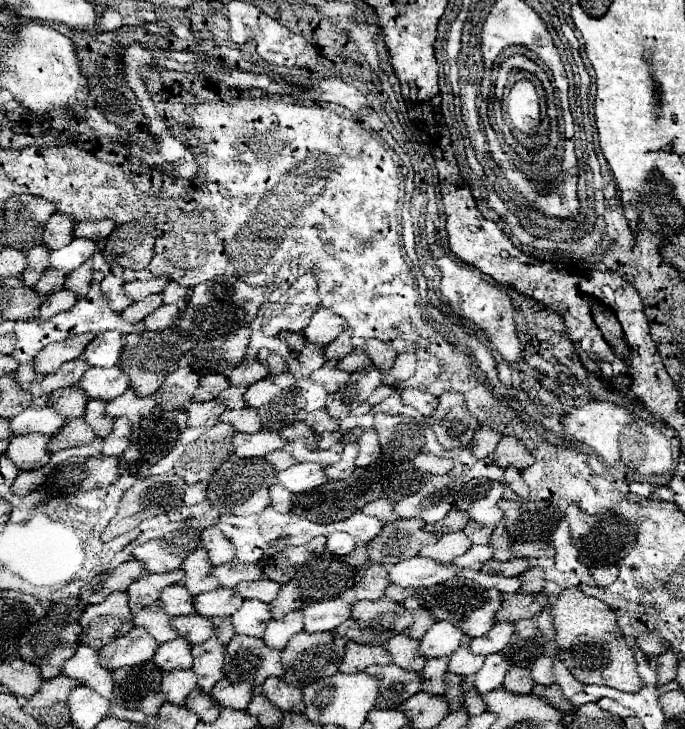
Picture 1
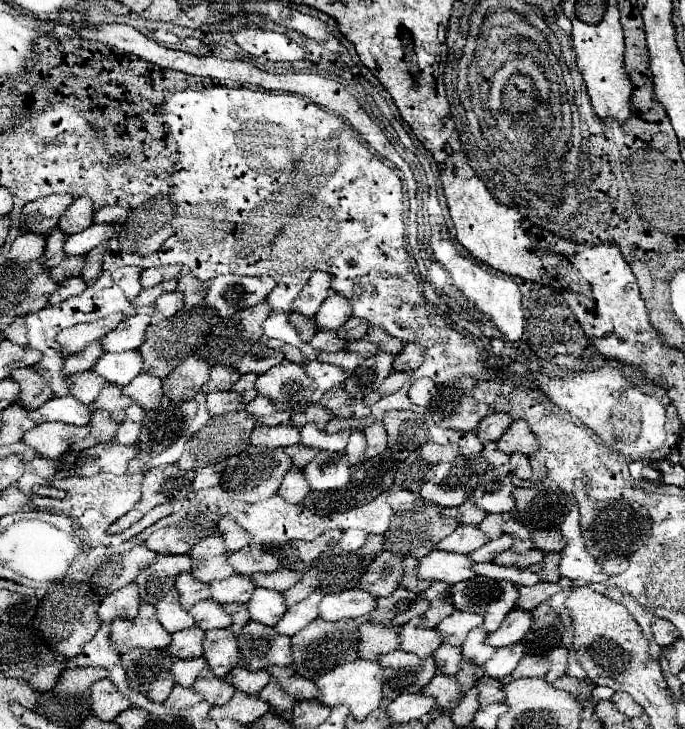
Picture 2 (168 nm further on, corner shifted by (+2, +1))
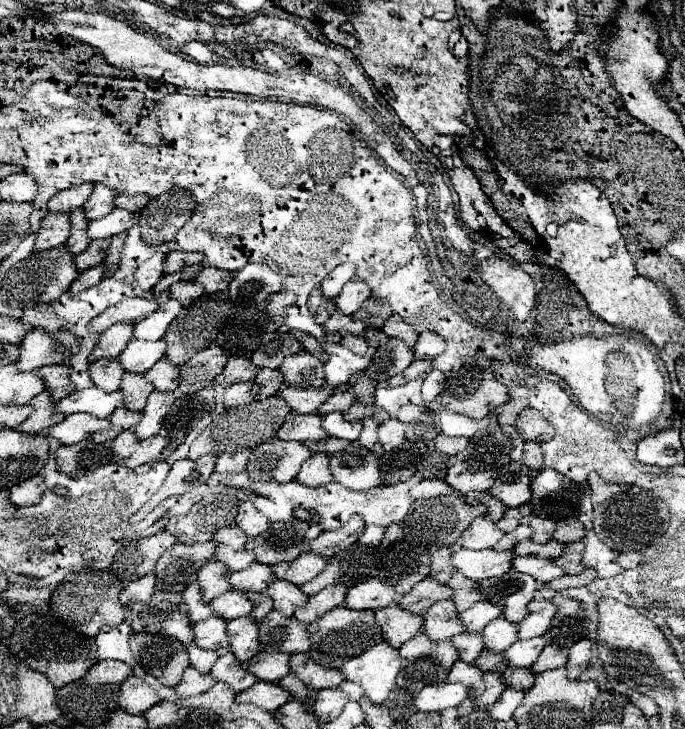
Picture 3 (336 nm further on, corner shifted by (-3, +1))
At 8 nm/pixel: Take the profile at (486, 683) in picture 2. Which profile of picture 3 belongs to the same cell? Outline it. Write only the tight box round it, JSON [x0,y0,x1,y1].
[501,667,535,691]

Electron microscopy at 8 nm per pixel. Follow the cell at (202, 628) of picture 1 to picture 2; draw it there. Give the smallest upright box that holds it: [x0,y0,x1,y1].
[190,599,232,631]

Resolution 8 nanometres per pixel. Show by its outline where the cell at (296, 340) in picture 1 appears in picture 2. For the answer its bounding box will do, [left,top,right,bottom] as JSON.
[290,311,318,341]

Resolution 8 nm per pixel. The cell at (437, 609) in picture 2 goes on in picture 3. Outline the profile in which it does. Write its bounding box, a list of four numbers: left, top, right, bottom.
[447,571,479,613]

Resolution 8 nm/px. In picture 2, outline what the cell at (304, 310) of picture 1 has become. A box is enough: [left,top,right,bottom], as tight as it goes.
[294,271,330,317]

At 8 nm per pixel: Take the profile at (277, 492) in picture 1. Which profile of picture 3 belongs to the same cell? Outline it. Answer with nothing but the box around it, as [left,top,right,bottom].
[295,453,333,487]

